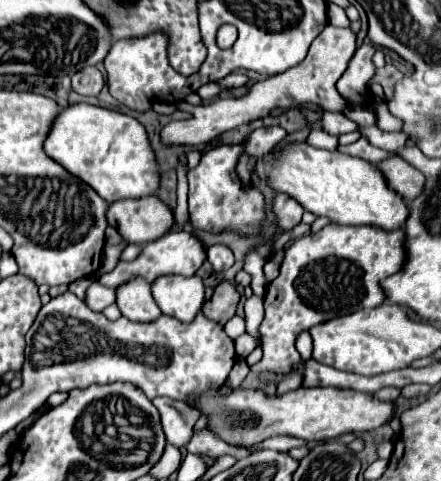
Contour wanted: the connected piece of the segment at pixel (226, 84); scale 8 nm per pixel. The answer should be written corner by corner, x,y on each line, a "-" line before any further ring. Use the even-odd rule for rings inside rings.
231,73
217,83
224,88
237,88
244,86
248,79
249,78
244,74

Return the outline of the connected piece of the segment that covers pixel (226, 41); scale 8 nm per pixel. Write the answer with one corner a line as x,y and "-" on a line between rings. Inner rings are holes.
226,24
217,32
217,45
222,49
230,48
233,43
236,41
238,32
235,26

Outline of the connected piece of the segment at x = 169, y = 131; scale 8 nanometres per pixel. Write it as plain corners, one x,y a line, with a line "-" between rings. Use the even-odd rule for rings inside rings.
327,24
320,36
312,42
306,60
302,60
298,66
294,66
282,74
256,82
246,96
216,100
208,106
193,106
184,100
178,102
177,109
191,113
192,118
180,120
180,122
170,122
168,126
164,126
162,140
166,144
198,146
198,144
214,140
218,134
222,134
226,130
234,130
242,124
250,124
252,120
264,118
276,108
294,108
294,106
302,106
308,102
312,102
324,110
342,112
346,102
340,96
340,92
336,90
336,82
348,68
348,62
354,56
354,52
356,52
356,33
350,28
338,28

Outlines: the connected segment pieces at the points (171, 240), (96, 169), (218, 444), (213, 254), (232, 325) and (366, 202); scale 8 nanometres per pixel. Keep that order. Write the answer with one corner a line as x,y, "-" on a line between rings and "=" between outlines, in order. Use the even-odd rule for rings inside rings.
184,230
170,232
164,238
160,238
158,242
146,244
146,248
142,250
142,254
136,260
132,260
132,262
118,262
118,266
112,272
108,272
108,274
104,274
100,278
100,284
110,286
110,288
118,288
120,284
126,284
128,280
132,280
136,276
148,280
150,284
152,284
152,280
156,280
160,276
172,276
172,274
192,276
202,266
204,260
206,260
206,254
202,250
202,244
190,232
184,232
=
86,102
68,106
52,124
44,150
68,172
90,184
108,204
116,200
144,198
156,194
160,188
160,164
148,140
148,132
128,114
=
204,426
202,430
194,430
192,434
192,440
188,442
188,452
194,452
194,454
200,454
200,456
208,456
208,458
218,458
218,456
224,456
224,454
234,454
236,458
242,458
242,456
248,456
253,451
246,452
246,450
232,450
224,440
220,440
216,436
214,430
210,430
208,426
=
214,244
208,248
208,262
212,264
212,268
216,272
222,272
222,270
228,270
232,264
234,264
234,254
228,246
222,246
222,244
=
232,316
232,318
224,324
224,332
226,332
230,338
238,338
238,336
244,332
244,318
=
290,144
278,154
264,156
254,172
264,176
276,192
286,192
296,198
308,212
326,216
336,224
378,226
382,230
398,230
406,224
410,204
388,186
384,172
368,160
354,158
342,152
318,150
304,144

